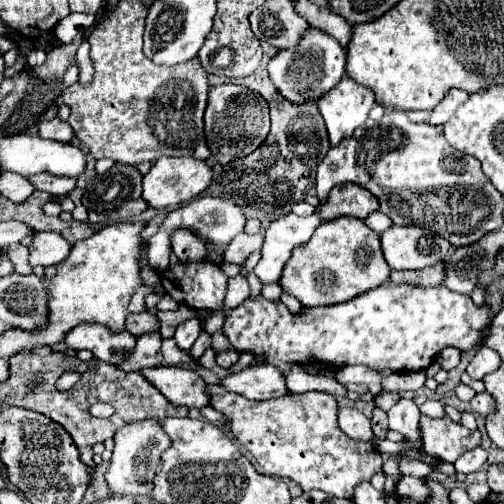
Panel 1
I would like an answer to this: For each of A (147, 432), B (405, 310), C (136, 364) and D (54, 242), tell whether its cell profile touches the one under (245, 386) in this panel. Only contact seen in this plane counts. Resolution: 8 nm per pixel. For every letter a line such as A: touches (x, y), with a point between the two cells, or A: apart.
A: apart
B: touches (277, 367)
C: apart
D: apart

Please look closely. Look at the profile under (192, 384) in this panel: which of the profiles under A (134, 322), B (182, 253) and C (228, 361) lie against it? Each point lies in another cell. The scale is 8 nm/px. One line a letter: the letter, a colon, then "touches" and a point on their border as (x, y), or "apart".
A: apart
B: apart
C: apart

